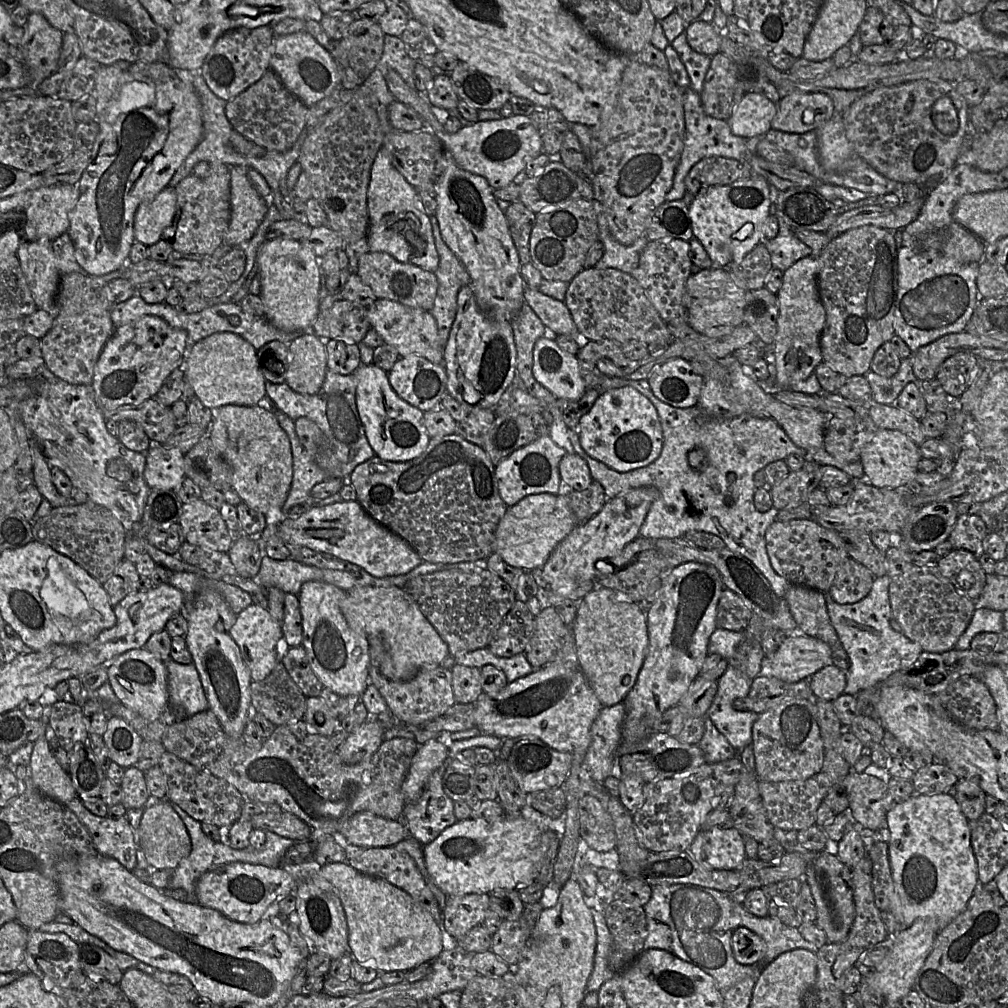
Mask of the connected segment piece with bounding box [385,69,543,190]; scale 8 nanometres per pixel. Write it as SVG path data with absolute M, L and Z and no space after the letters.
M394 69L386 71L385 81L395 101L412 108L421 117L424 127L420 131L430 131L459 167L484 177L493 190L507 186L518 175L521 177L527 163L543 152L542 133L532 124L529 116L511 115L499 120L477 121L448 134L430 112L431 105L425 93L412 90Z

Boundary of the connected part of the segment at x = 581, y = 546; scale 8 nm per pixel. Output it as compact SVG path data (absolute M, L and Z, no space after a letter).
M651 487L632 489L607 500L596 515L577 525L557 545L541 568L550 592L566 597L577 589L577 583L595 581L596 563L618 556L629 543L639 537L639 529L657 496L657 490Z

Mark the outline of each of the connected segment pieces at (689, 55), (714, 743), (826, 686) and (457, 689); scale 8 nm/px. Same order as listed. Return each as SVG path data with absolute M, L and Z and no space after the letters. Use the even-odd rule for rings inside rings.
M685 31L671 43L678 53L690 79L690 87L700 94L703 89L705 76L709 70L712 57L695 52L688 44Z
M708 716L704 717L704 722L705 731L698 746L704 753L706 763L717 763L739 756L741 750L730 744Z
M832 664L813 674L808 681L815 699L833 701L844 693L846 671Z
M454 664L451 669L456 703L474 703L483 693L480 668Z

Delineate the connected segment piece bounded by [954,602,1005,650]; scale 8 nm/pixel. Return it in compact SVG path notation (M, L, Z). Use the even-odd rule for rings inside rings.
M976 602L973 616L955 644L956 649L965 650L970 648L972 638L980 632L1004 633L1003 612L980 606Z

